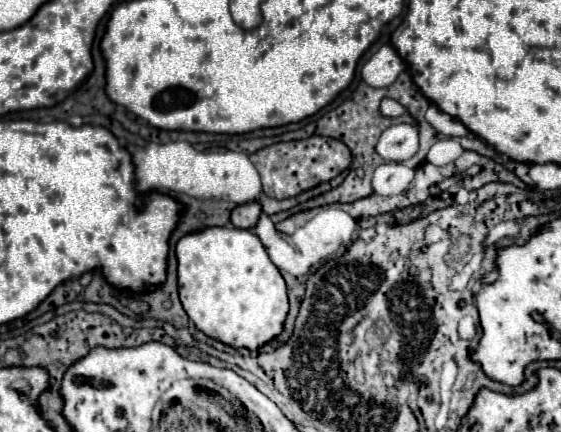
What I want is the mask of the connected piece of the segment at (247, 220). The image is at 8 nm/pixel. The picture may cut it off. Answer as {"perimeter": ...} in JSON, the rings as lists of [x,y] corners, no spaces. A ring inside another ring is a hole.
{"perimeter":[[[247,202],[247,204],[241,204],[237,206],[233,212],[231,212],[231,224],[235,228],[253,228],[259,220],[259,214],[261,214],[261,204],[259,202]]]}

